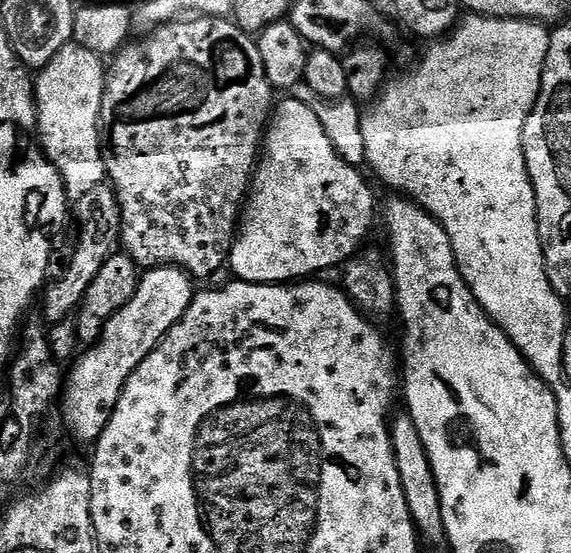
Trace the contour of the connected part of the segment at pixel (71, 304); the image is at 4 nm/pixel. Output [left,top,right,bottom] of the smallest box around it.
[43,184,121,324]

